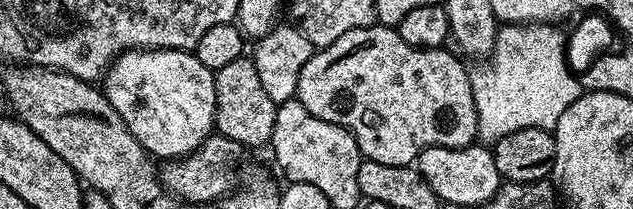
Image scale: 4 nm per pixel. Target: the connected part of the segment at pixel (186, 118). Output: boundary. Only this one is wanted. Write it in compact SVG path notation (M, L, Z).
M129 49L104 74L108 103L151 158L186 157L215 132L214 73L184 49Z

